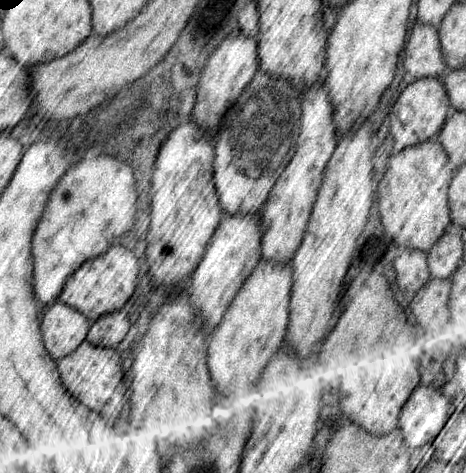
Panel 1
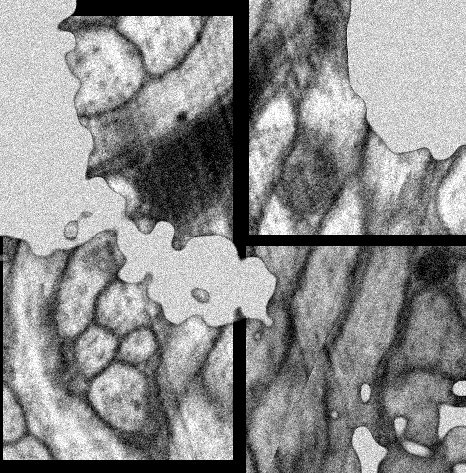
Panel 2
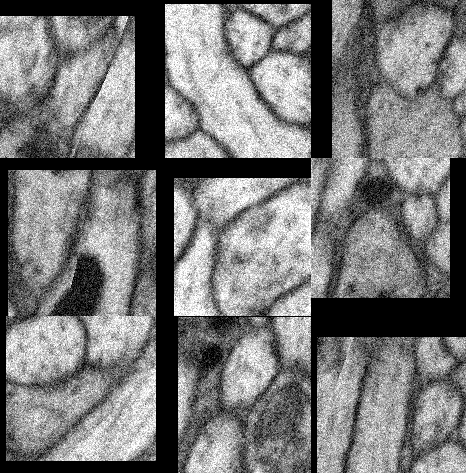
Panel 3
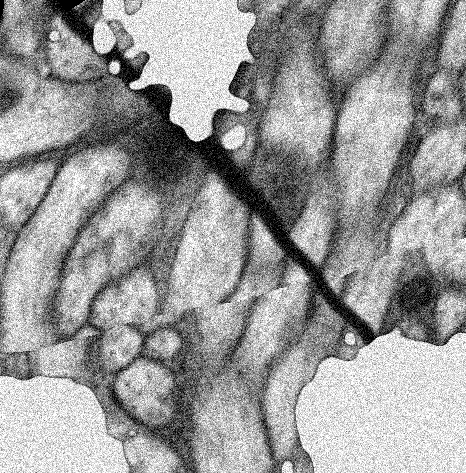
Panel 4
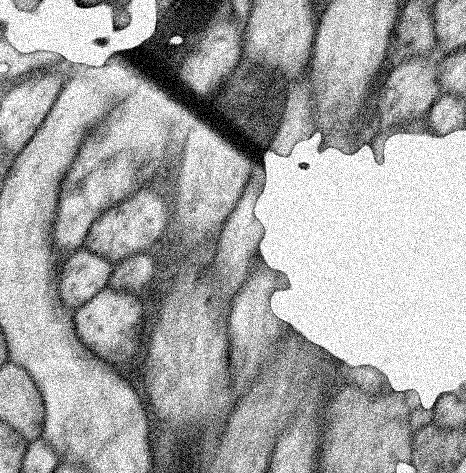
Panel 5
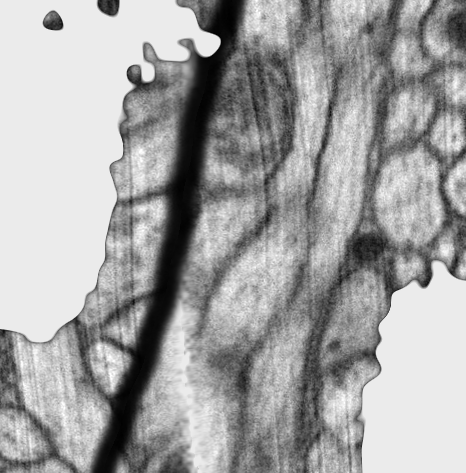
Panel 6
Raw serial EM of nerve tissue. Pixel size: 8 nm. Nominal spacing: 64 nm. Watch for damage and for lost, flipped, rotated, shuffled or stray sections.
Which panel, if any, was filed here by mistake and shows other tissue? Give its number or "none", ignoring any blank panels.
none

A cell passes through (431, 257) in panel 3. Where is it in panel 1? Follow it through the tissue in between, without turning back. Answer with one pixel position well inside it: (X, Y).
(430, 305)

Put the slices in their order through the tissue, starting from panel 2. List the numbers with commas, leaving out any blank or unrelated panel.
2, 4, 5, 1, 6, 3

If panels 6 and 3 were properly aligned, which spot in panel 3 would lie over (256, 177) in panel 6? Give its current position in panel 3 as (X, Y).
(94, 38)

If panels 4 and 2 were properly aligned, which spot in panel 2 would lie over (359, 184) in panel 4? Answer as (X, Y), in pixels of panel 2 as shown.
(391, 167)

